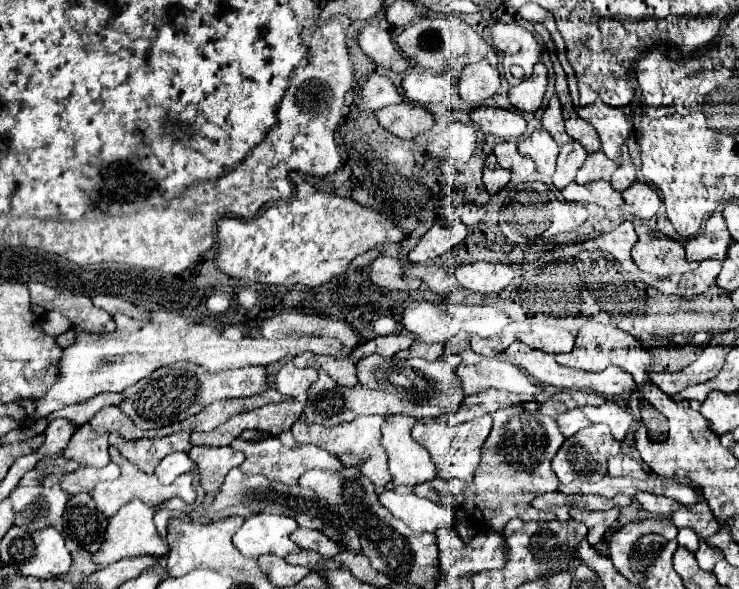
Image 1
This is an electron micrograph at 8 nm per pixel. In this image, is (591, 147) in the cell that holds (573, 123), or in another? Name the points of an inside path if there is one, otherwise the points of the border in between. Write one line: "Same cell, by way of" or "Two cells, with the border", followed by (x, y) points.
Same cell, by way of (588, 132)

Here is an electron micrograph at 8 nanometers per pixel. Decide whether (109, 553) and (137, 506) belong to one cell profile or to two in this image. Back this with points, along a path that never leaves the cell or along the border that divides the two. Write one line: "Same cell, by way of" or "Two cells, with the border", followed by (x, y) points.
Same cell, by way of (129, 530)

